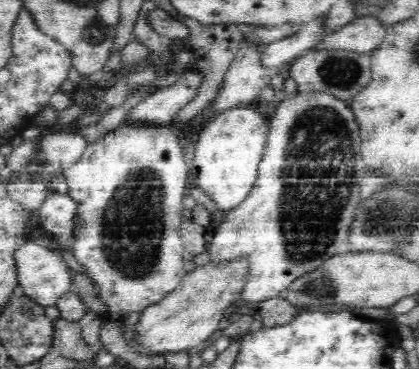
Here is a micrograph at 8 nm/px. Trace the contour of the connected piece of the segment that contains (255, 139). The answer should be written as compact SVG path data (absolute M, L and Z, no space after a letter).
M254 104L244 105L215 115L196 133L199 138L190 169L191 182L208 194L220 210L235 208L253 188L261 154L266 147L268 121L257 112Z

